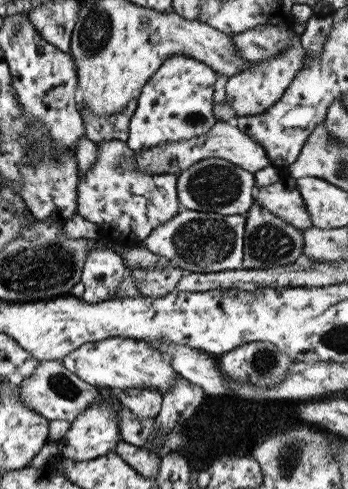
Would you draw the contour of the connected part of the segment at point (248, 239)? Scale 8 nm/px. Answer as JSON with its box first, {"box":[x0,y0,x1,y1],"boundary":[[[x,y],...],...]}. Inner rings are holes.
{"box":[243,202,304,269],"boundary":[[[254,202],[245,220],[243,239],[245,242],[243,268],[269,269],[292,264],[302,257],[304,250],[304,235],[293,225],[289,225],[279,216],[272,214],[263,206]]]}

